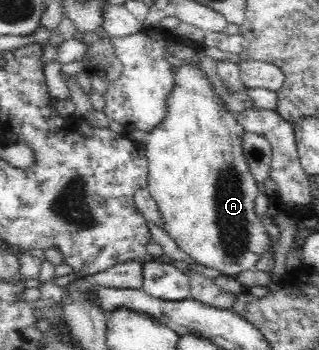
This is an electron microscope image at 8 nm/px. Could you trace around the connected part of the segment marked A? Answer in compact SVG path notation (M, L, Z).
M183 60L183 64L180 64L178 61L174 61L174 63L175 65L171 69L173 69L173 76L175 76L173 82L175 86L173 86L173 92L169 92L169 98L167 98L167 113L165 114L165 118L161 120L161 124L157 124L157 128L153 128L151 132L147 132L141 141L148 160L148 185L146 189L156 200L162 216L162 229L175 241L175 244L185 254L189 255L191 259L195 260L195 263L199 263L199 265L207 268L213 268L213 270L223 273L225 277L235 279L235 276L237 277L239 273L254 269L256 263L259 262L262 255L267 251L268 243L270 242L270 236L267 230L264 228L260 217L255 213L255 198L257 198L259 190L257 189L257 181L249 170L249 165L245 160L241 146L241 136L243 136L246 130L236 119L235 114L220 103L221 98L215 93L211 81L209 81L206 74L197 65L186 62L185 60Z

